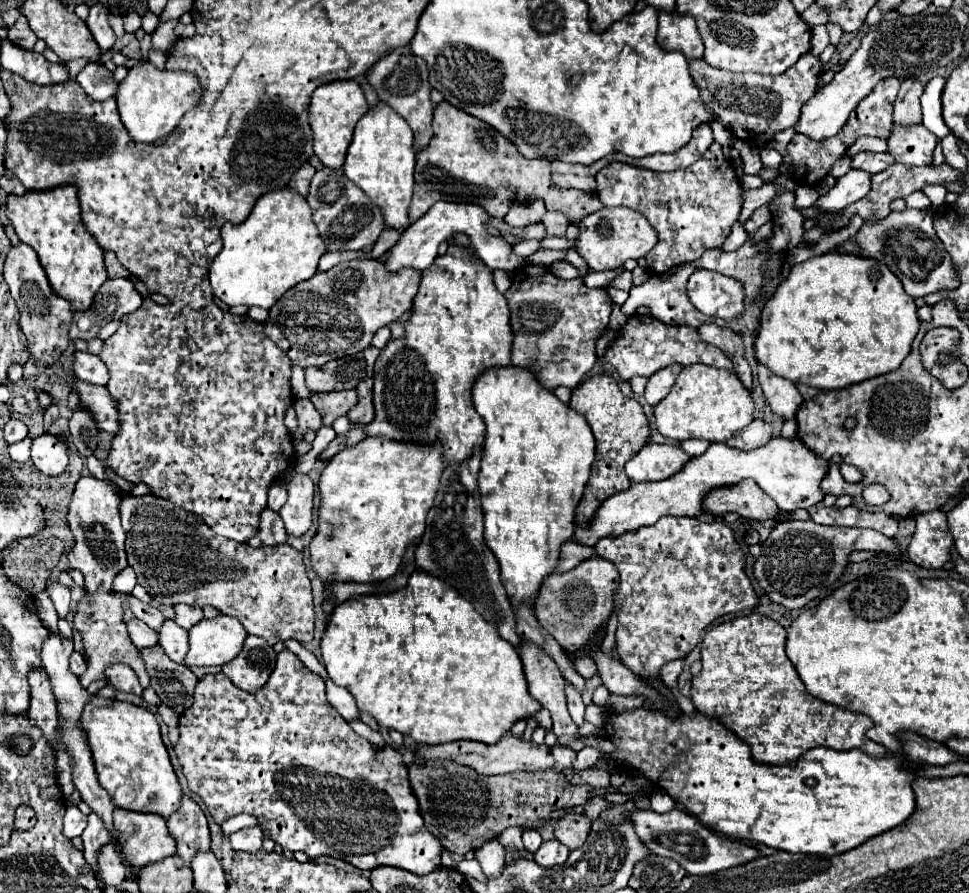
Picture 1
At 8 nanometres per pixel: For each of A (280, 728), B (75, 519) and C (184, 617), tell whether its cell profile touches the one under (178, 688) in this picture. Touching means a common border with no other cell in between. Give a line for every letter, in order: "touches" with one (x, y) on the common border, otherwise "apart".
A: touches (192, 698)
B: touches (144, 666)
C: apart

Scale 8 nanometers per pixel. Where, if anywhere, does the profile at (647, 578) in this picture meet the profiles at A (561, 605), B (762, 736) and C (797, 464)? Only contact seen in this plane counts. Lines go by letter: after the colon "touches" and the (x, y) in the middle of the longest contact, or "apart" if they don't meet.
A: touches (618, 575)
B: touches (746, 612)
C: touches (644, 526)

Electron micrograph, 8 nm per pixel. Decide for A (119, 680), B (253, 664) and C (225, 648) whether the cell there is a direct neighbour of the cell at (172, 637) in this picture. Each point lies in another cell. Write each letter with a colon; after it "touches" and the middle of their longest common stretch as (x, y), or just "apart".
A: apart
B: apart
C: touches (188, 646)

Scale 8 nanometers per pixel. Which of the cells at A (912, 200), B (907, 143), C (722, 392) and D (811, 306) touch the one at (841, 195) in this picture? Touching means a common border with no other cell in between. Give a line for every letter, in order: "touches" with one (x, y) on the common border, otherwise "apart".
A: apart
B: apart
C: apart
D: apart

